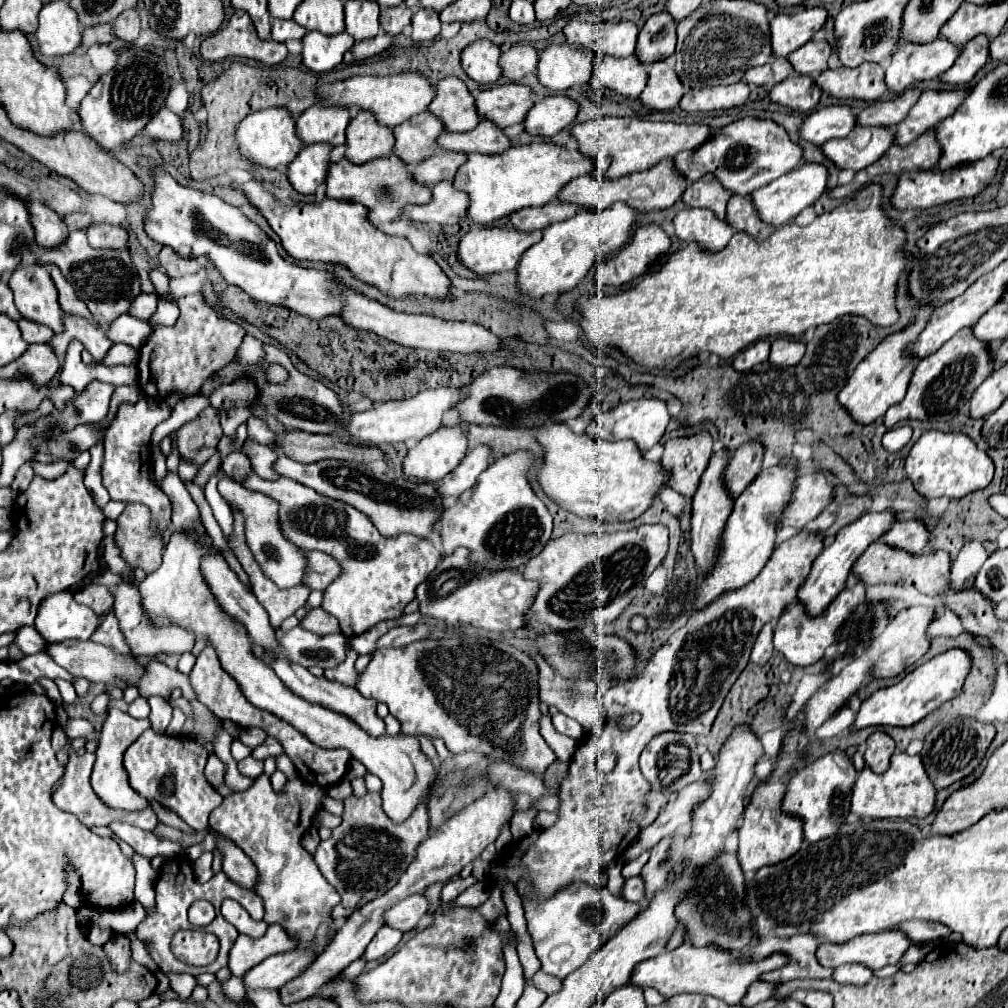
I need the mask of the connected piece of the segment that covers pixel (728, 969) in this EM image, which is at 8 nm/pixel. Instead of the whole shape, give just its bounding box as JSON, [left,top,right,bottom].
[630,944,788,1004]

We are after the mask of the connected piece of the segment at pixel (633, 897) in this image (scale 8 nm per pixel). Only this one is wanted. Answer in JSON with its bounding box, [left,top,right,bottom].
[620,876,644,902]

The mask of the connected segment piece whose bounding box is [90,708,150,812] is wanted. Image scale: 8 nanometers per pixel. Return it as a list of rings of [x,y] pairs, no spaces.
[[[108,708],[108,714],[106,714],[106,720],[104,720],[104,726],[100,730],[100,738],[98,738],[98,748],[96,748],[96,762],[94,762],[94,770],[92,770],[92,776],[90,776],[90,784],[92,784],[92,790],[96,792],[96,796],[110,808],[116,808],[116,810],[144,810],[148,808],[150,804],[146,804],[144,798],[138,796],[138,792],[134,792],[128,784],[128,774],[124,772],[124,766],[122,766],[122,754],[126,752],[126,748],[144,732],[150,728],[150,722],[148,720],[136,720],[132,718],[130,714],[126,712],[120,712],[118,708]]]

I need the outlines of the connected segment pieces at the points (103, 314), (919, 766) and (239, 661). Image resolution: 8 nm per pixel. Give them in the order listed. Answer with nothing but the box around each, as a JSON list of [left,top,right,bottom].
[[30,230,140,322],[840,752,936,828],[101,532,438,824]]

